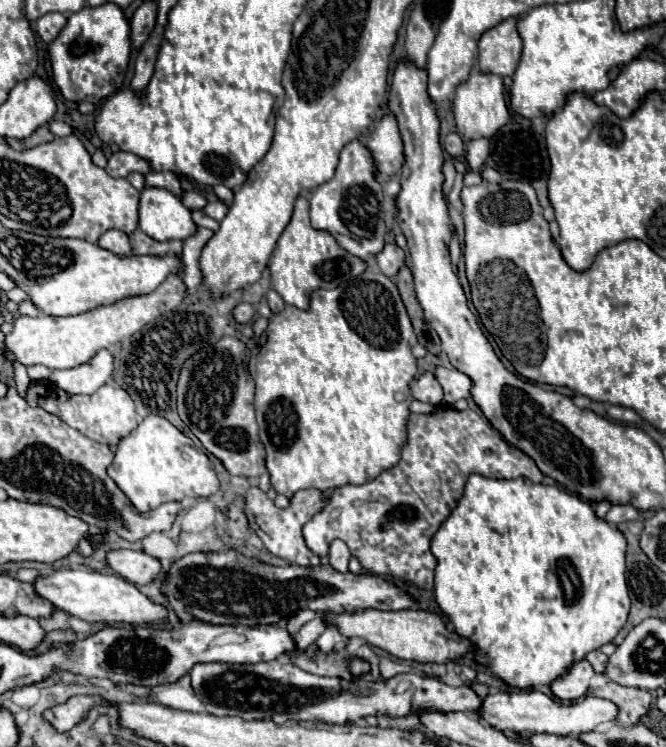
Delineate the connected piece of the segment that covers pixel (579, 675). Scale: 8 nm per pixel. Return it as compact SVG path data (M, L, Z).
M588 660L576 662L566 676L552 682L550 690L558 700L580 700L586 696L590 688L590 678L594 676L594 670Z

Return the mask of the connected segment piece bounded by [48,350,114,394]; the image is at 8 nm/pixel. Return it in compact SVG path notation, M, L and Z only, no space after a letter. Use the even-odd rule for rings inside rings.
M100 350L90 362L82 366L70 370L54 370L48 380L68 394L92 394L110 380L112 368L112 354L108 350Z

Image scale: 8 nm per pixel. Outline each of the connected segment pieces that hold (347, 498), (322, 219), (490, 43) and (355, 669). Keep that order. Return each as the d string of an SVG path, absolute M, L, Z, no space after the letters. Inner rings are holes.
M440 408L432 414L412 414L408 420L408 442L402 450L402 460L398 466L382 472L378 478L360 484L360 486L342 486L336 488L324 508L304 526L306 546L318 554L326 556L332 540L340 538L348 544L350 552L364 570L378 576L392 576L402 582L410 582L418 588L432 590L434 584L434 568L436 556L430 552L430 540L436 534L436 528L450 516L452 508L456 508L456 500L464 494L464 484L470 474L480 474L484 478L494 480L512 480L512 478L528 478L534 484L540 484L544 474L538 470L532 458L528 458L518 448L510 446L480 414L474 410L454 410Z
M354 140L342 148L334 178L312 190L308 196L312 228L332 234L340 244L340 248L352 252L364 262L370 256L382 252L384 248L382 242L386 236L384 192L382 186L376 182L374 172L376 172L376 164L372 160L372 154L364 146L364 142Z
M508 18L486 30L478 42L478 70L484 74L512 76L520 60L522 40L516 32L518 18Z
M350 658L348 660L348 670L352 672L352 676L364 676L370 672L370 662L362 660L362 658Z

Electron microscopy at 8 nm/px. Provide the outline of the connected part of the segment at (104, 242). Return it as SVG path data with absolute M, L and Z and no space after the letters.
M108 230L108 232L104 232L100 236L100 240L98 240L98 246L106 248L110 252L116 252L118 256L124 256L124 254L130 254L132 252L128 234L124 234L120 230Z

